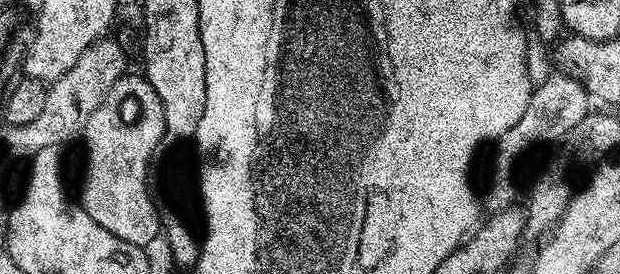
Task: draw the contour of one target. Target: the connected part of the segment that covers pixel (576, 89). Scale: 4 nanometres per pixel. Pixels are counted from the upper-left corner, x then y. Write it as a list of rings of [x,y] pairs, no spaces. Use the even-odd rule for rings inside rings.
[[[564,76],[549,77],[545,82],[534,88],[531,99],[527,103],[527,111],[519,118],[519,123],[511,127],[511,131],[503,131],[503,135],[495,142],[497,148],[497,170],[493,173],[493,182],[489,185],[489,194],[483,197],[483,205],[489,208],[490,214],[495,214],[500,209],[510,208],[517,197],[517,185],[513,182],[513,169],[509,164],[520,153],[528,151],[532,145],[541,145],[544,141],[556,143],[562,140],[567,131],[578,130],[578,125],[591,111],[591,98],[584,85],[576,78],[566,79]]]

